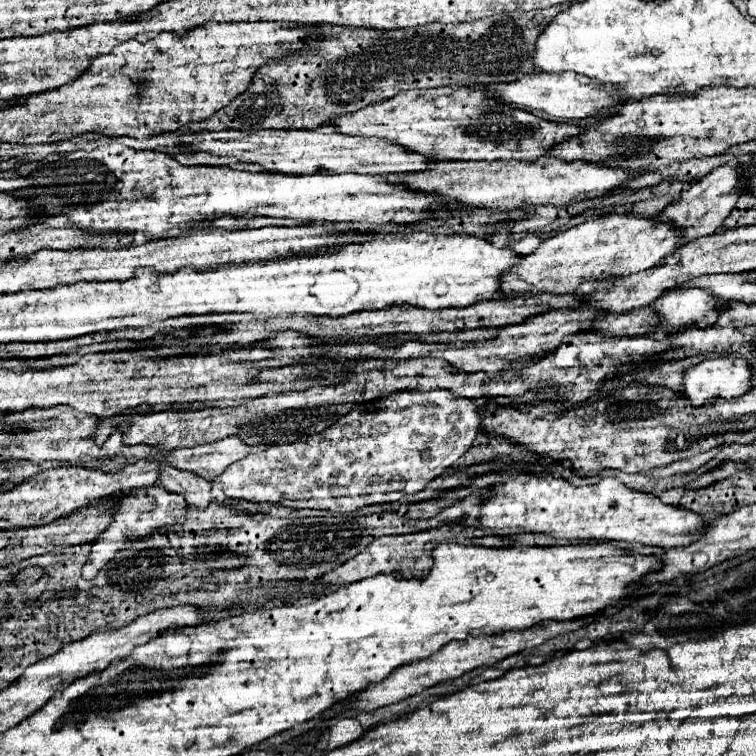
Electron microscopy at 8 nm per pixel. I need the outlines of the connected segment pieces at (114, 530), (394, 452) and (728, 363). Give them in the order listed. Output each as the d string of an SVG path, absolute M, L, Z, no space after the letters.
M137 489L137 491L131 491L127 495L121 495L121 505L119 505L119 509L115 509L113 523L109 525L109 529L101 537L115 537L115 541L145 537L149 533L155 533L163 525L181 523L185 519L185 509L187 509L187 503L177 493L167 493L165 499L161 499L157 503L153 493L149 493L149 489Z
M449 390L397 392L373 403L363 403L339 417L321 433L301 437L287 445L273 445L263 453L247 455L233 463L219 477L227 497L255 503L281 503L295 509L329 509L333 513L351 513L373 503L399 501L399 493L417 493L437 475L453 467L473 445L481 431L481 407L477 399L454 397Z
M705 357L683 373L683 393L693 405L703 405L713 397L741 397L751 387L751 371L741 357Z

